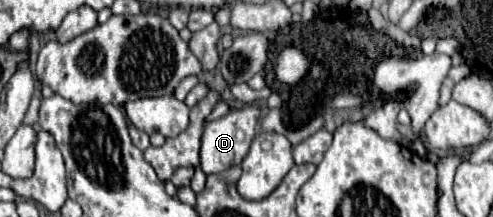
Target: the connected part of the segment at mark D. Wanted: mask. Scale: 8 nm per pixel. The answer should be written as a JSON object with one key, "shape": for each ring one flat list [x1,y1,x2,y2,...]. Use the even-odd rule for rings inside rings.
{"shape":[[244,106,242,110,232,110,226,116,206,122,204,134,202,134,202,146,200,146,200,166,204,174,220,174,228,170,230,166,240,166,244,156,248,154,250,142,256,136,260,110,256,106]]}

